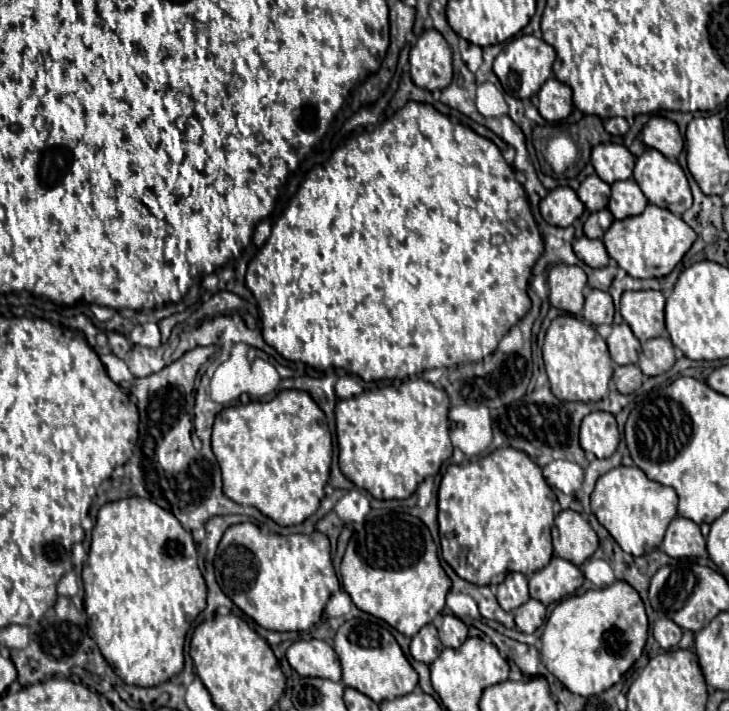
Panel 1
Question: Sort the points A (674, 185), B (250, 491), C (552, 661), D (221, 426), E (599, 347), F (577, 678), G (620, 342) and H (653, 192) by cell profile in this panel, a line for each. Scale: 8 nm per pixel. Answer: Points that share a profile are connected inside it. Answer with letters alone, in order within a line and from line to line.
A H
B D
C F
E
G

